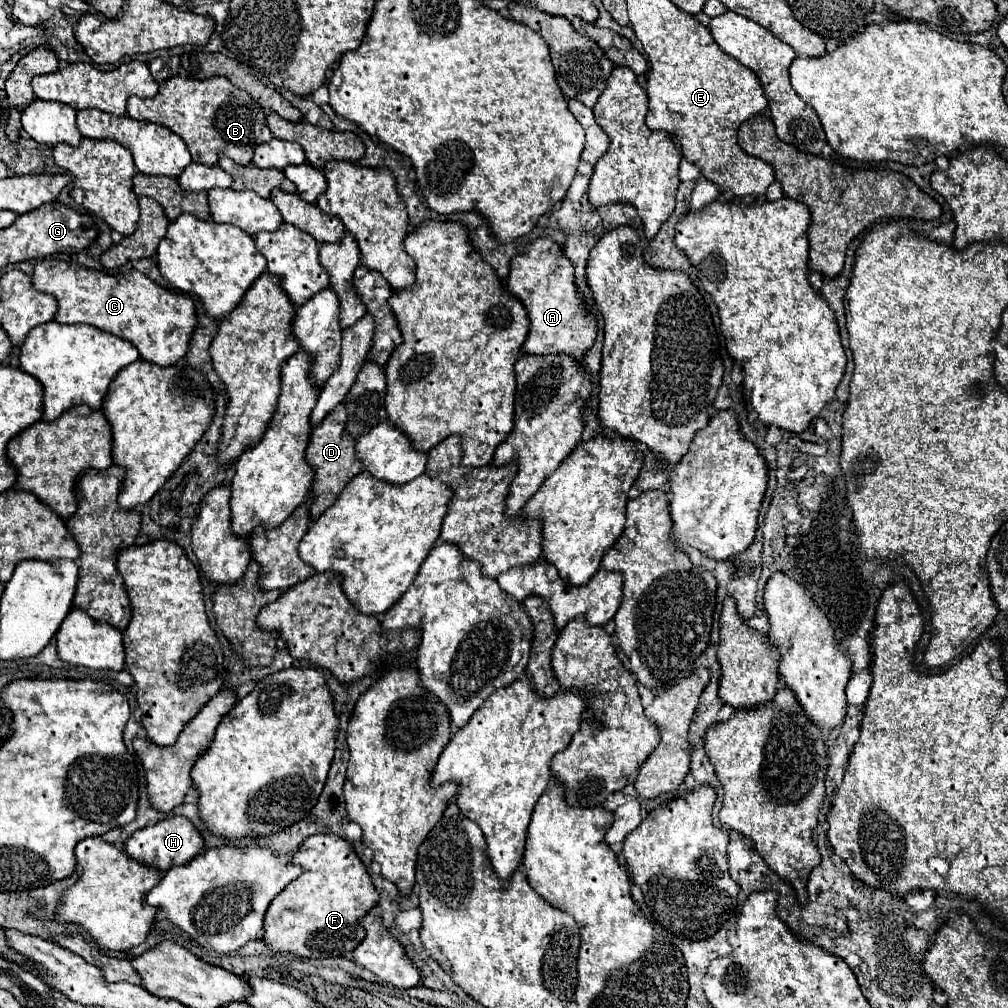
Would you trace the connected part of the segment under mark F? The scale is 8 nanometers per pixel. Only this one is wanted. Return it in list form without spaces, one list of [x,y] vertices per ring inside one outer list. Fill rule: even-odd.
[[[313,834],[291,860],[303,866],[303,874],[271,902],[263,936],[267,946],[273,952],[291,952],[301,958],[331,958],[353,952],[365,938],[361,918],[379,902],[373,880],[353,846],[337,834]]]

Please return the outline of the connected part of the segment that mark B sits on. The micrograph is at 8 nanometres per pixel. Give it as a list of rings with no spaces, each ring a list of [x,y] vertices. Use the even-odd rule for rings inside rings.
[[[173,76],[161,84],[157,96],[127,100],[127,114],[135,120],[163,124],[181,136],[193,156],[193,162],[215,166],[217,156],[223,152],[237,164],[251,164],[253,150],[271,140],[273,134],[265,124],[263,108],[249,96],[249,92],[233,86],[225,76],[193,80]]]

